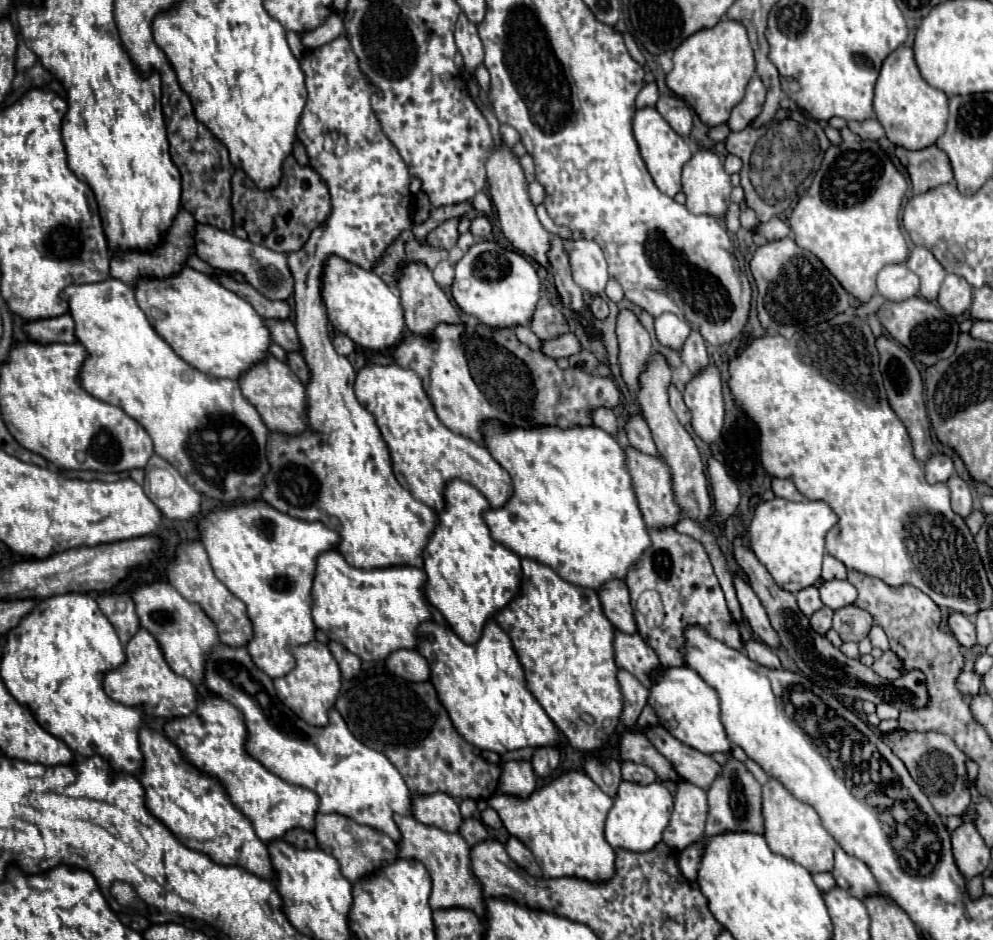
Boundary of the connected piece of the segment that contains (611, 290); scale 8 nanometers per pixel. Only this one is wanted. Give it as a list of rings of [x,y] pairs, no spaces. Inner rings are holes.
[[[609,278],[607,288],[605,288],[605,294],[609,296],[609,300],[613,300],[617,304],[623,300],[623,290],[621,290],[621,286],[619,286],[619,282],[615,278]]]

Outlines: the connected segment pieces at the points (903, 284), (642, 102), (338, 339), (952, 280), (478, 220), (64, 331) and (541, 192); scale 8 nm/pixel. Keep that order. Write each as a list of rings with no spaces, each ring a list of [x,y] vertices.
[[[889,264],[877,276],[877,292],[891,302],[919,294],[919,278],[905,264]]]
[[[651,82],[651,84],[645,84],[637,96],[637,108],[645,108],[645,106],[655,106],[659,98],[659,92],[657,92],[657,84]]]
[[[339,334],[339,336],[335,336],[335,350],[337,350],[337,354],[341,354],[341,356],[349,356],[349,354],[355,350],[355,344],[353,344],[347,336]]]
[[[947,274],[937,300],[949,316],[959,316],[971,306],[971,296],[973,288],[965,278],[957,274]]]
[[[483,214],[475,216],[475,218],[471,220],[471,234],[477,236],[477,238],[489,236],[489,234],[491,234],[491,220],[489,220],[487,216],[483,216]]]
[[[69,314],[67,316],[49,318],[49,320],[29,322],[25,326],[25,330],[39,344],[55,344],[55,342],[73,344],[73,342],[77,342],[75,322],[73,322],[73,318]]]
[[[535,180],[529,184],[529,198],[535,206],[539,206],[543,200],[545,200],[545,188]]]

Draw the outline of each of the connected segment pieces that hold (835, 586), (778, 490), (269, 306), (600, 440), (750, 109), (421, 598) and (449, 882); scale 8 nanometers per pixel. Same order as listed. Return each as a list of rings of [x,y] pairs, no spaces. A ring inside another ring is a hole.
[[[829,580],[819,586],[821,600],[831,610],[839,610],[843,606],[849,606],[857,600],[857,590],[847,580]]]
[[[773,478],[773,492],[775,492],[775,496],[781,496],[785,500],[793,500],[793,502],[803,500],[803,496],[797,492],[797,488],[795,488],[795,484],[791,480]]]
[[[231,276],[217,278],[217,280],[231,292],[245,298],[257,310],[257,314],[267,320],[287,320],[291,314],[291,308],[287,302],[271,302],[265,296],[261,296],[255,288],[251,288],[251,284],[247,284],[247,282],[235,282]]]
[[[491,422],[485,426],[483,434],[487,450],[511,474],[515,488],[513,498],[503,508],[485,512],[483,518],[491,536],[519,558],[531,558],[547,564],[559,572],[563,580],[575,586],[599,590],[609,580],[623,580],[641,554],[651,546],[651,538],[633,492],[631,474],[627,470],[627,454],[617,440],[597,426],[523,430]]]
[[[753,76],[747,84],[747,90],[745,90],[745,98],[741,100],[741,104],[737,104],[731,112],[731,118],[729,118],[729,128],[733,132],[737,130],[743,130],[745,126],[749,126],[749,122],[759,116],[761,108],[763,108],[763,100],[765,100],[765,86],[761,82],[759,76]]]
[[[331,550],[319,556],[313,582],[315,626],[333,634],[333,640],[365,662],[381,662],[395,650],[417,650],[419,626],[431,620],[425,596],[427,576],[419,568],[391,566],[377,570],[357,570]]]
[[[395,816],[395,822],[401,830],[401,844],[399,856],[419,860],[431,874],[433,892],[429,904],[433,910],[447,910],[447,908],[467,908],[475,912],[479,918],[485,918],[485,896],[479,878],[471,870],[471,846],[459,834],[449,834],[439,828],[431,828],[419,824],[413,816]]]

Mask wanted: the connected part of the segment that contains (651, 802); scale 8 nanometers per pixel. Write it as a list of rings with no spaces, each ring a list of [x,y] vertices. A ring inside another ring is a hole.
[[[623,782],[607,816],[605,838],[613,848],[623,848],[629,852],[649,852],[663,840],[663,830],[669,826],[671,812],[673,794],[661,782],[653,782],[647,786]]]

